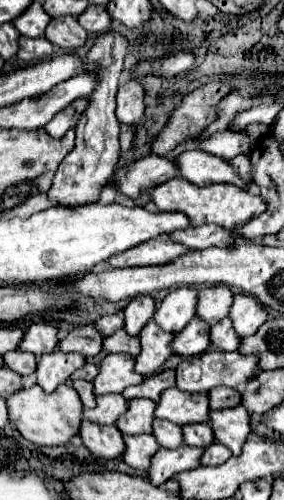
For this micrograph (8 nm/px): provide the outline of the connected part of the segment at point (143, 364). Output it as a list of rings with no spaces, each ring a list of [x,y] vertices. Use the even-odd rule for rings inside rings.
[[[149,322],[141,330],[139,340],[141,340],[141,352],[135,358],[135,372],[143,374],[143,376],[151,376],[173,354],[169,350],[169,342],[173,340],[173,334],[167,334],[163,330],[159,330],[159,326],[155,326],[155,322]]]

